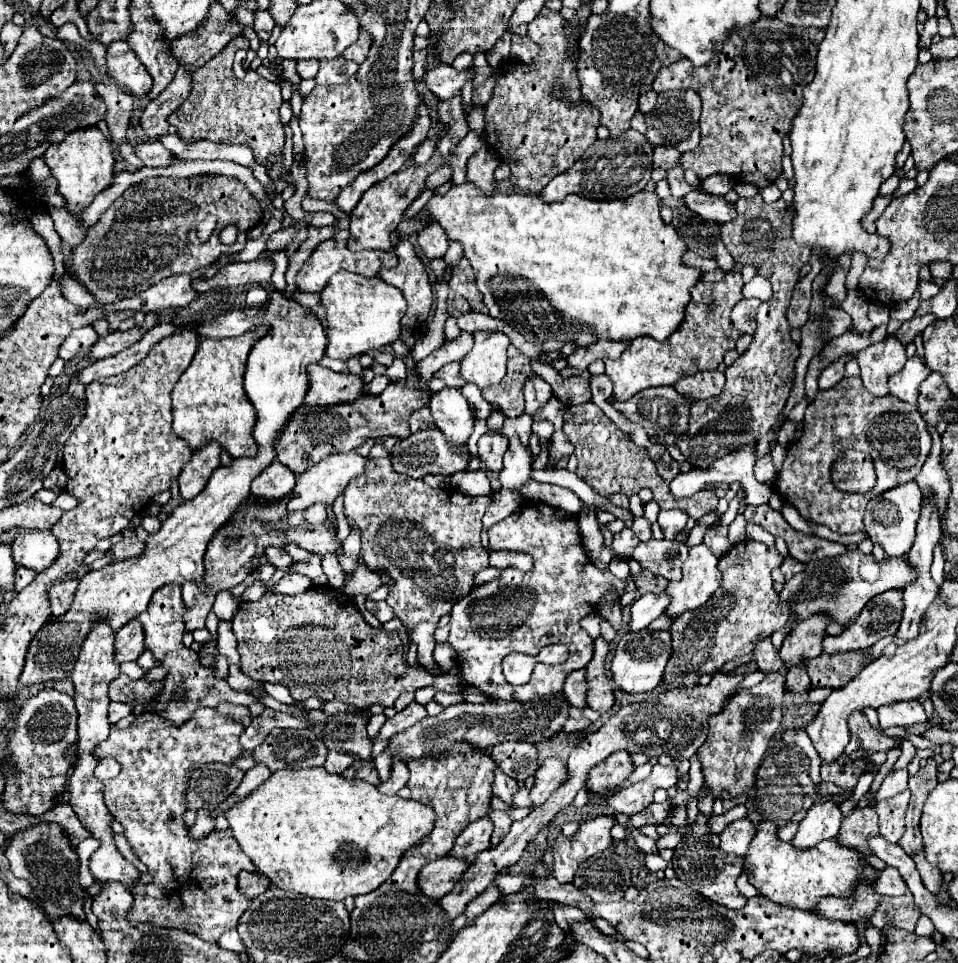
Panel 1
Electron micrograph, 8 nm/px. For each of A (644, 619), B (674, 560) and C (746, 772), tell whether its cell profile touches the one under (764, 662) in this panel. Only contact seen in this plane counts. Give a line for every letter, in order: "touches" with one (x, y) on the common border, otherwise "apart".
A: apart
B: apart
C: touches (774, 673)

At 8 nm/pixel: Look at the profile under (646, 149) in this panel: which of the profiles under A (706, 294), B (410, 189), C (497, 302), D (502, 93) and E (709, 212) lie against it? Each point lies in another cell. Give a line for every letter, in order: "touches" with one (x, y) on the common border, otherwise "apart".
A: apart
B: apart
C: touches (588, 197)
D: touches (568, 167)
E: apart

